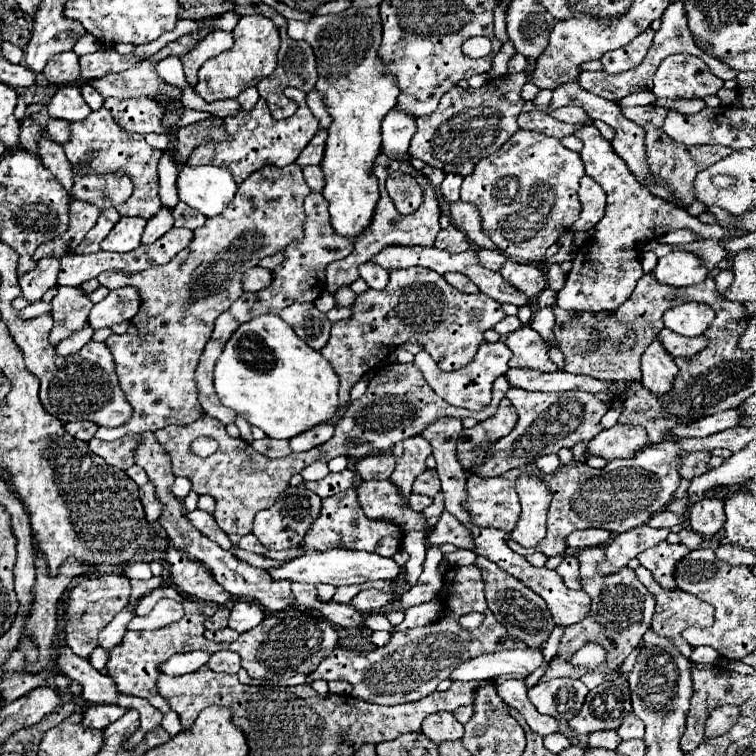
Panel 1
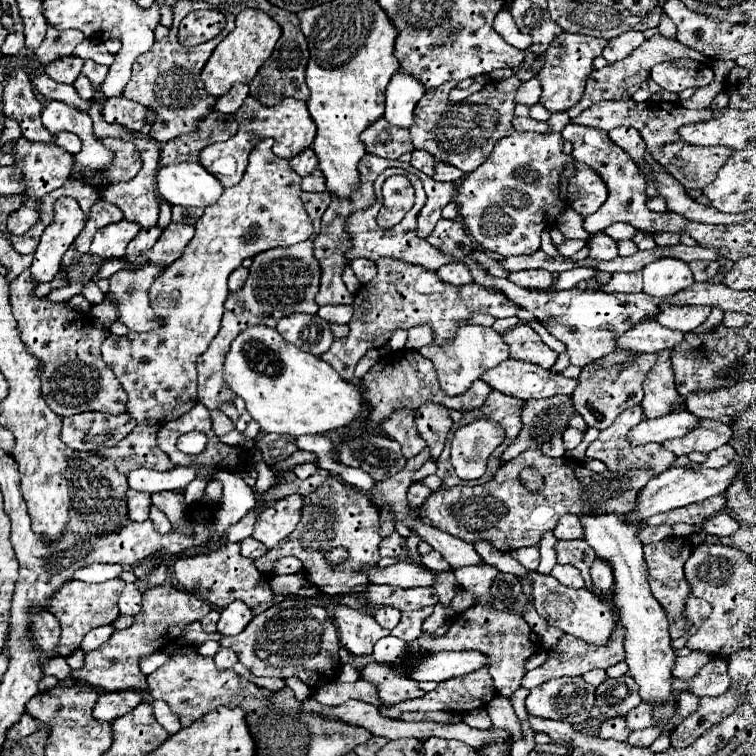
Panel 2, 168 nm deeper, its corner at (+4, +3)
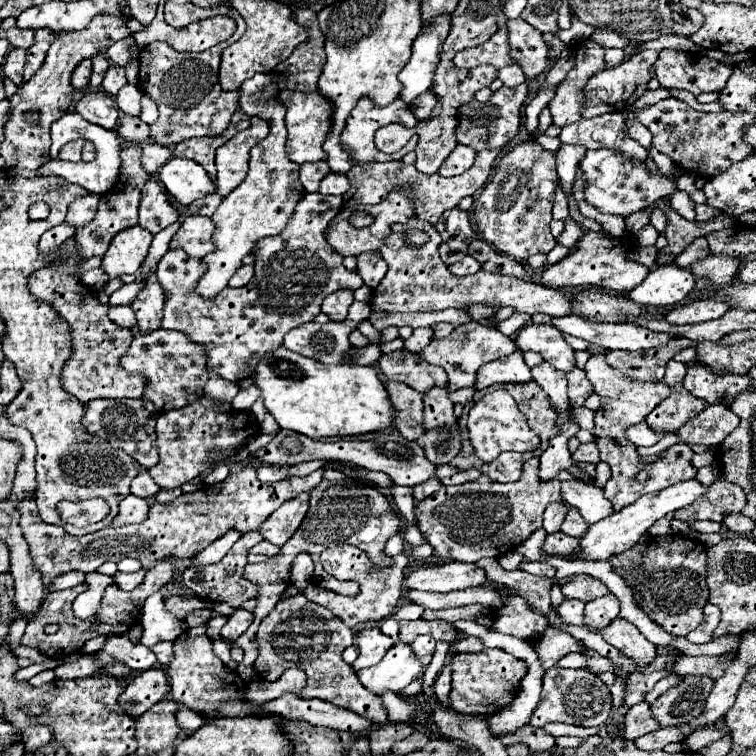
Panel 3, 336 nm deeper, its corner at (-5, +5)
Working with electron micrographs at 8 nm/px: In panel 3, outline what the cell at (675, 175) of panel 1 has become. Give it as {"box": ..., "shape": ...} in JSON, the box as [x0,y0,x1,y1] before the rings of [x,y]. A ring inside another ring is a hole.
{"box":[623,98,755,178],"shape":[[[667,98],[661,100],[653,106],[647,108],[637,108],[637,110],[623,110],[625,120],[639,120],[643,126],[647,126],[653,134],[653,148],[659,150],[661,154],[669,156],[675,166],[679,166],[685,174],[693,178],[715,178],[721,172],[725,172],[731,164],[743,160],[753,152],[753,146],[743,142],[743,132],[749,128],[755,120],[753,114],[749,112],[697,112],[689,108],[685,102],[677,98]]]}

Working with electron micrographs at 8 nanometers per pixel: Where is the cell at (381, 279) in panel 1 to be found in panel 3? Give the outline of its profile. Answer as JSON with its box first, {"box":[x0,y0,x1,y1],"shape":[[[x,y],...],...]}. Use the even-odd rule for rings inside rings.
{"box":[357,252,387,290],"shape":[[[365,252],[357,256],[357,274],[371,290],[383,280],[385,272],[387,272],[387,264],[383,262],[379,252]]]}

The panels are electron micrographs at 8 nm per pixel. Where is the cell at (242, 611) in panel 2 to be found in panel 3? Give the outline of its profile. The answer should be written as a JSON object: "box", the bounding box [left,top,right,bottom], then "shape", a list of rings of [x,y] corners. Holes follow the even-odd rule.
{"box":[221,608,253,642],"shape":[[[237,608],[231,616],[227,616],[227,624],[221,630],[221,638],[235,642],[251,626],[251,622],[253,622],[253,614],[243,608]]]}

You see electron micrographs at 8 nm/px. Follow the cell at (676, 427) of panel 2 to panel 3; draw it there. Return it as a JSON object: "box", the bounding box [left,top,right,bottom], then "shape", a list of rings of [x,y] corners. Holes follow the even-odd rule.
{"box":[627,422,667,446],"shape":[[[647,422],[635,424],[627,430],[627,438],[635,444],[635,446],[653,446],[655,442],[659,442],[663,436],[667,436],[665,430],[653,430],[649,428]]]}

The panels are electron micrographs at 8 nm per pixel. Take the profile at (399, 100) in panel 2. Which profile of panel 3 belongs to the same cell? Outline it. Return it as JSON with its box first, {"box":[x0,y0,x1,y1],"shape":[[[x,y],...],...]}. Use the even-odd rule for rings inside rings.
{"box":[399,16,449,106],"shape":[[[449,16],[435,18],[431,24],[423,28],[423,32],[413,42],[413,54],[407,66],[399,72],[401,92],[399,98],[411,106],[417,96],[431,90],[435,68],[439,64],[441,46],[449,34]]]}

